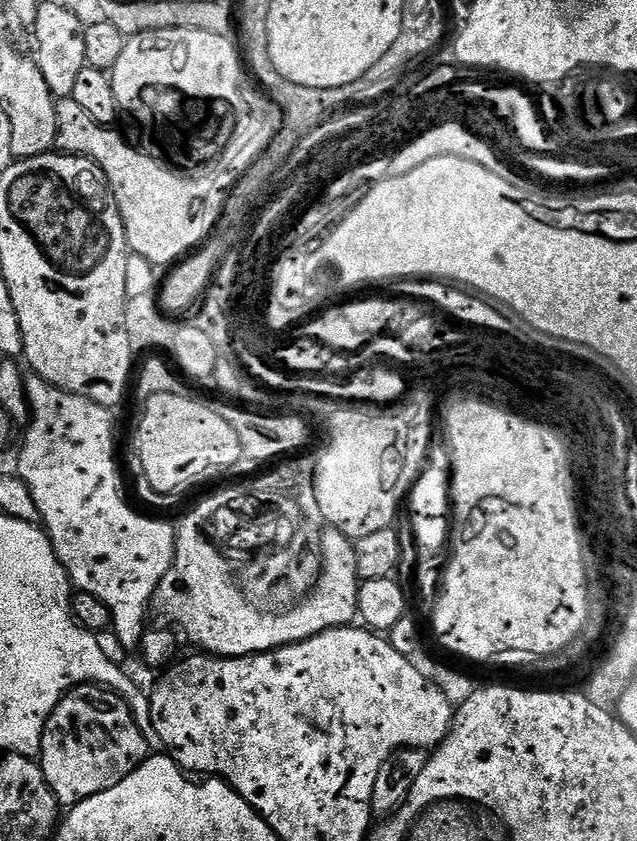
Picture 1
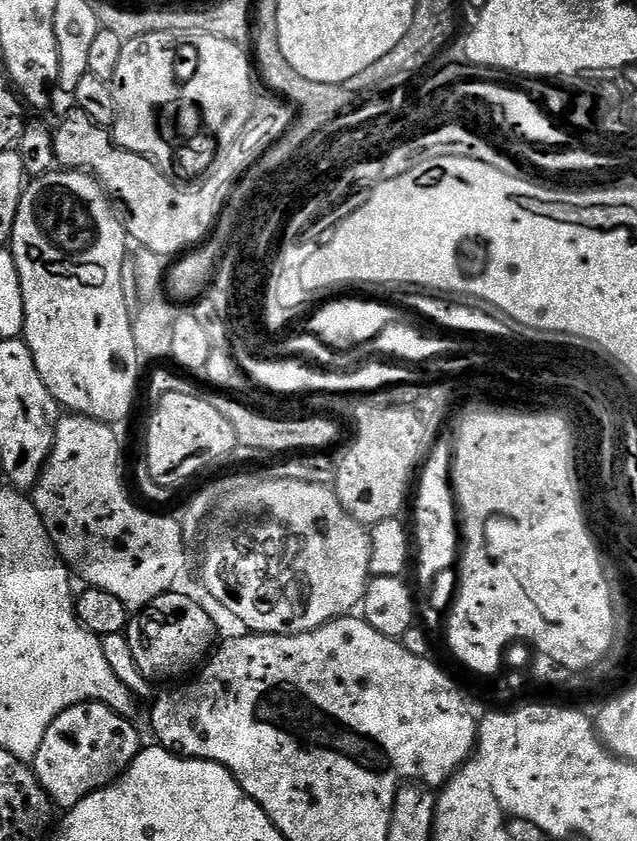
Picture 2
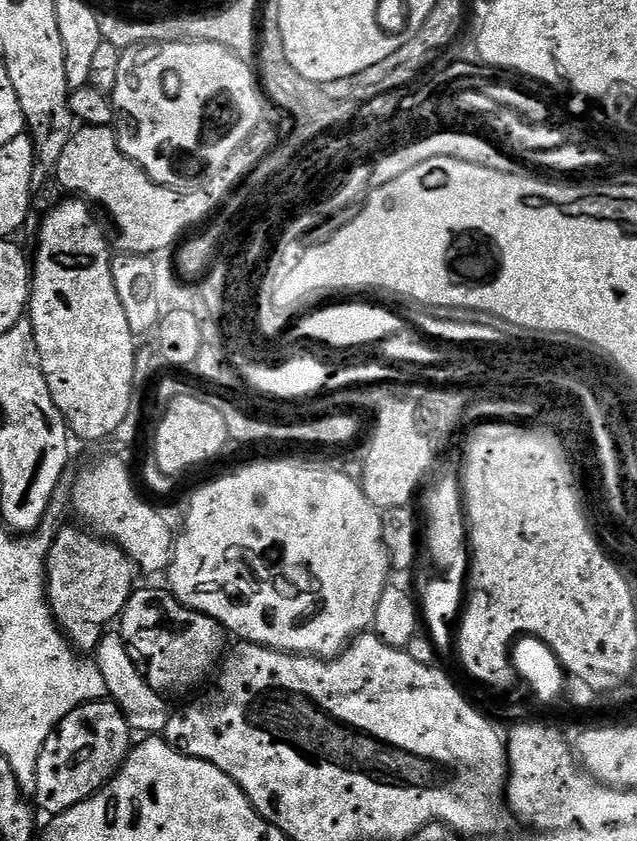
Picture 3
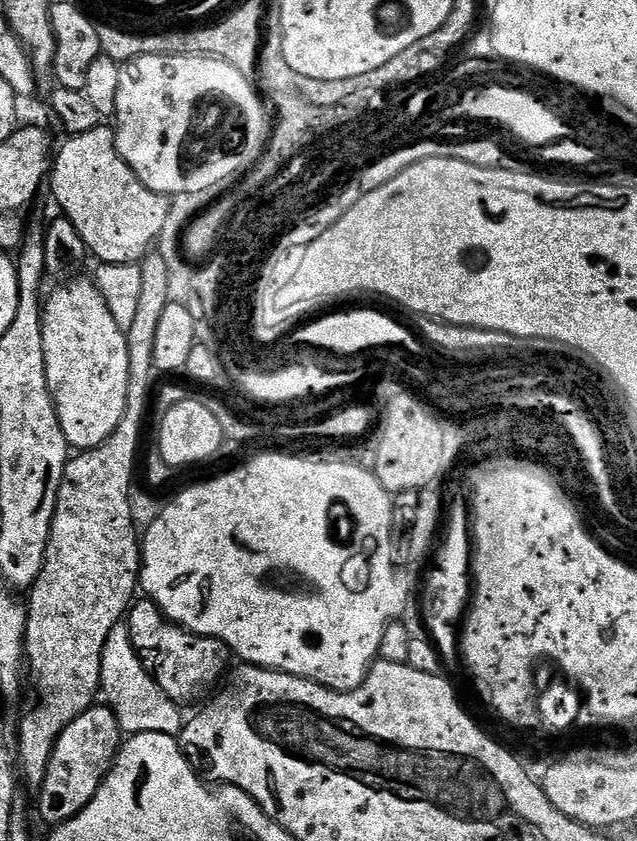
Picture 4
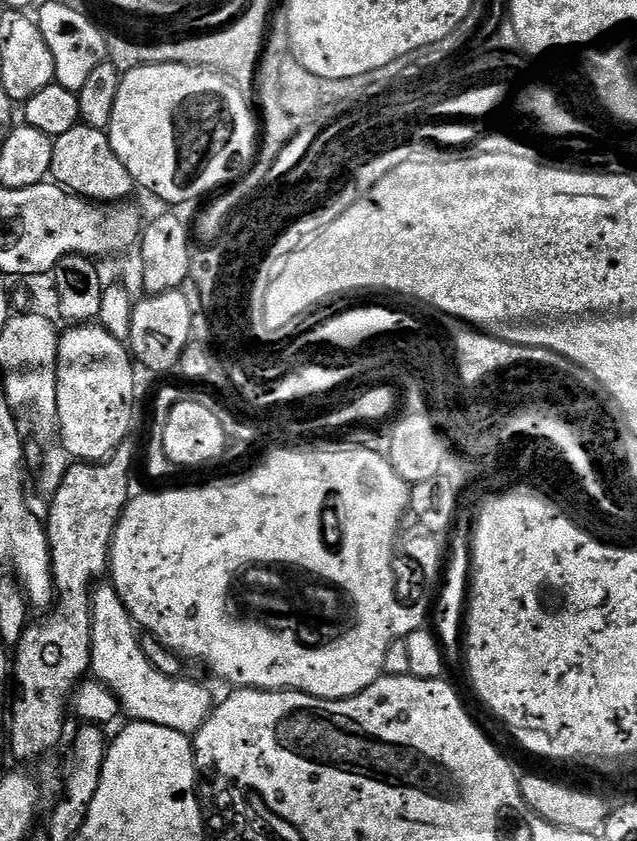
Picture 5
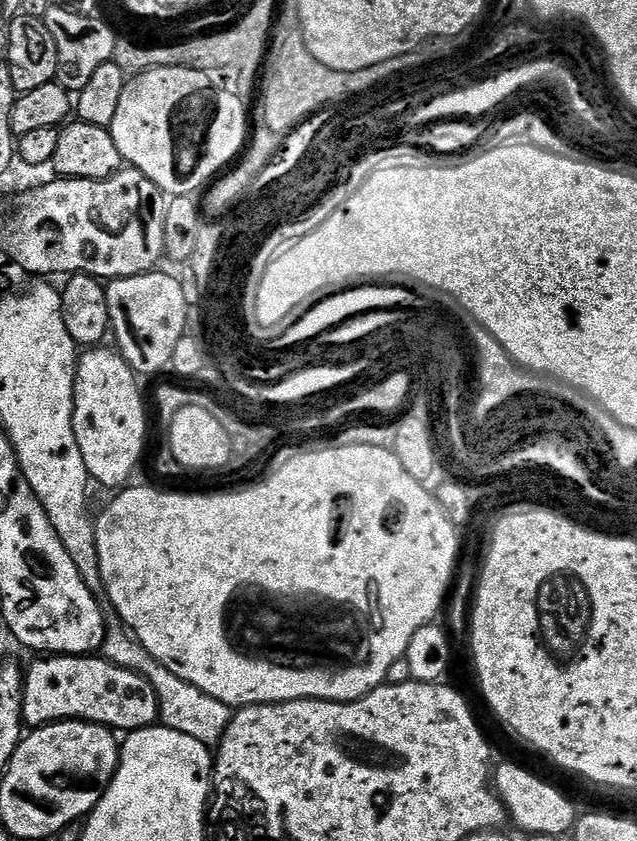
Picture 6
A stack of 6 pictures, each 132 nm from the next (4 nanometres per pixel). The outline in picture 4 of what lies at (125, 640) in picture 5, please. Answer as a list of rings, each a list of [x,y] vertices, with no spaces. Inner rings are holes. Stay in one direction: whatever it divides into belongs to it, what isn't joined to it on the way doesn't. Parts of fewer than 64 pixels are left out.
[[[105,658],[102,662],[102,678],[100,679],[103,699],[116,713],[120,723],[121,733],[128,736],[138,734],[166,734],[167,736],[179,737],[186,723],[186,716],[180,713],[181,705],[171,700],[163,692],[152,673],[146,669],[144,661],[140,658],[135,660],[112,660]]]

